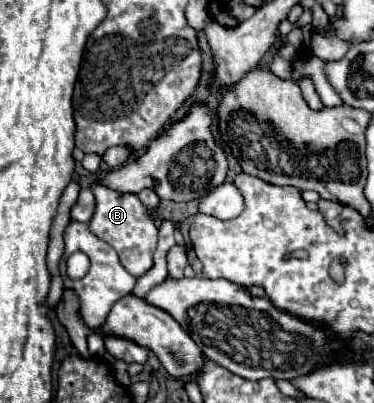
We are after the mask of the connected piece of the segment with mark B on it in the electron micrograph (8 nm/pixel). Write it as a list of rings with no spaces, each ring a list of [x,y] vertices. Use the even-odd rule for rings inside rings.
[[[100,183],[94,185],[92,191],[96,197],[96,211],[92,221],[88,223],[90,231],[118,253],[120,263],[130,275],[144,275],[152,267],[152,253],[158,243],[158,227],[154,225],[154,219],[148,215],[146,207],[134,193],[118,193]]]

